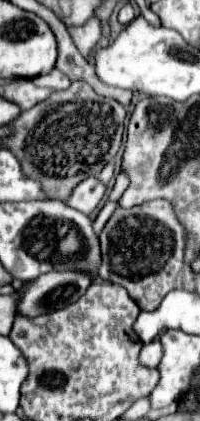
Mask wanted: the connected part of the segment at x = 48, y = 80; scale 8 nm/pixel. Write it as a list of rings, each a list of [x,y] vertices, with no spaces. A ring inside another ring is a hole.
[[[53,69],[51,73],[33,79],[33,83],[39,85],[39,87],[47,87],[47,89],[67,89],[67,85],[69,85],[71,81],[69,81],[61,71]]]

